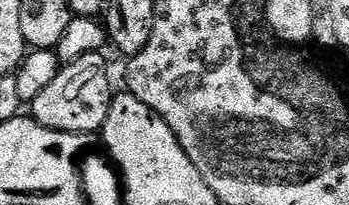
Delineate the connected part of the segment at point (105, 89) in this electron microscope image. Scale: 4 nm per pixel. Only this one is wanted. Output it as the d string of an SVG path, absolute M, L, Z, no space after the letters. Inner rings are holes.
M102 53L90 54L81 56L81 60L76 62L66 63L60 69L57 80L53 80L53 84L49 84L49 88L45 88L45 92L41 92L37 100L30 102L30 117L45 128L70 134L102 131L113 97L111 78L107 75L107 62L103 57Z

